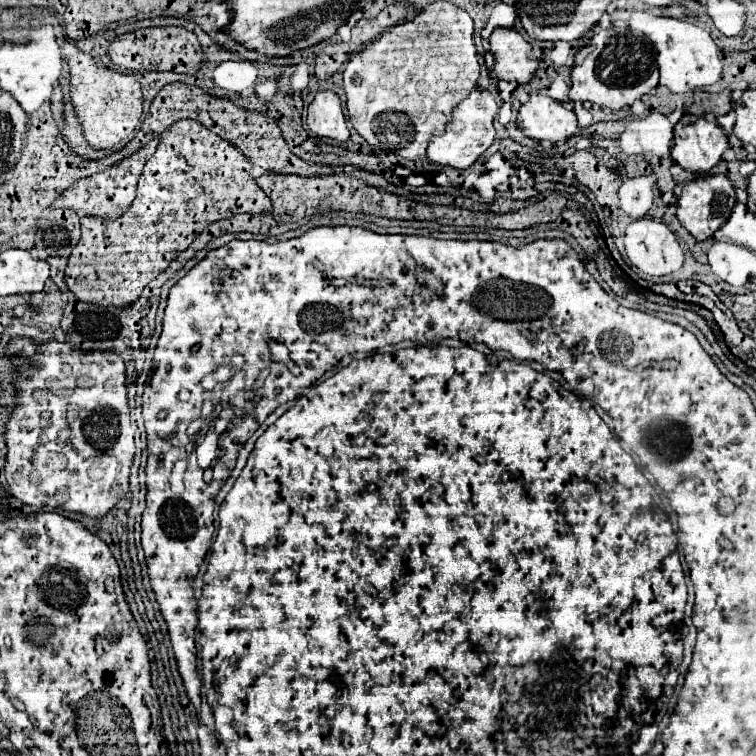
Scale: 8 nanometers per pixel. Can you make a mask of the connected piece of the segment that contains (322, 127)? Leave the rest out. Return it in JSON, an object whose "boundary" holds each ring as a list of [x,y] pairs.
{"boundary":[[[318,92],[312,104],[308,106],[308,128],[320,138],[332,138],[338,142],[346,142],[350,138],[340,98],[330,92]]]}

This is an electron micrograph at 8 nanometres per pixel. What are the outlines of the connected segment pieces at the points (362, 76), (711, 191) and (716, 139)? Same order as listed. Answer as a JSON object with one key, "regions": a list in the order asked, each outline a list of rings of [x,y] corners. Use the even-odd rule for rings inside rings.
{"regions":[[[[432,2],[422,8],[414,20],[390,28],[376,42],[370,42],[362,52],[348,60],[344,70],[348,118],[368,144],[414,160],[426,154],[430,136],[444,132],[452,110],[476,88],[478,76],[480,64],[472,40],[472,18],[450,2]]],[[[714,174],[714,176],[700,176],[692,182],[686,182],[682,188],[682,194],[678,196],[676,202],[676,216],[680,224],[696,238],[696,240],[706,240],[710,238],[732,214],[732,208],[736,204],[734,196],[734,186],[724,174]]],[[[698,118],[694,124],[674,126],[672,158],[688,172],[708,172],[720,162],[722,152],[728,148],[722,128],[716,122]]]]}

